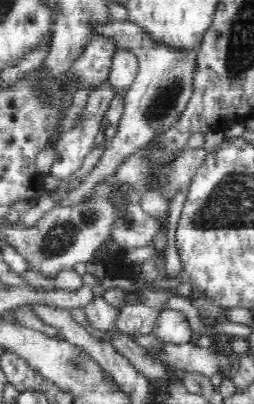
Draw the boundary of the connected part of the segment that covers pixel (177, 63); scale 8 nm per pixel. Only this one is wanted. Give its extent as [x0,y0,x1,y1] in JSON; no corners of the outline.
[56,17,201,207]

